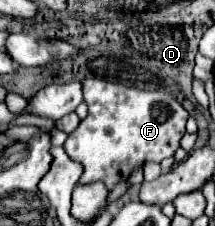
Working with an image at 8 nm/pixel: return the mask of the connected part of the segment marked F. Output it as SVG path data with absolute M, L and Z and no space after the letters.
M88 78L82 84L88 116L68 134L64 144L66 154L84 166L80 184L102 180L108 188L114 188L118 182L128 180L134 166L150 160L162 162L180 146L178 142L186 132L188 112L168 92L140 90L100 78Z

